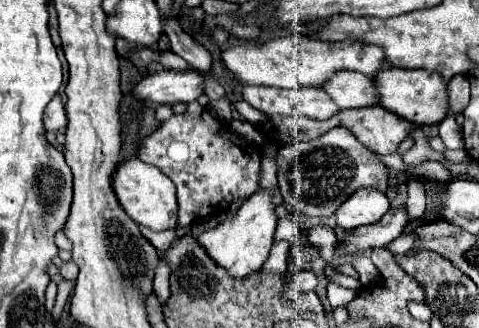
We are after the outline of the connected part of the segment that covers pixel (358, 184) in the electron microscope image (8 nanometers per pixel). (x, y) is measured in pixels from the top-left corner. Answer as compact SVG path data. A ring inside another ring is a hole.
M333 128L321 138L283 146L277 152L277 180L283 200L289 202L297 214L329 218L335 214L335 208L359 188L385 192L389 172L387 166L379 162L379 156L367 150L349 130Z

